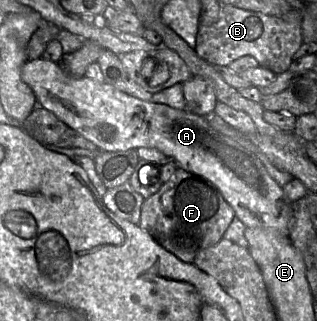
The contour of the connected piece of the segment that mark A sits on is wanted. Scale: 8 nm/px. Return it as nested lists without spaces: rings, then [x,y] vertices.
[[[43,58],[24,62],[21,78],[33,90],[37,106],[53,112],[100,150],[155,148],[178,167],[214,184],[246,227],[274,230],[288,237],[293,206],[285,199],[283,187],[269,175],[256,155],[212,128],[206,117],[141,100],[86,76],[73,77],[58,63]]]

